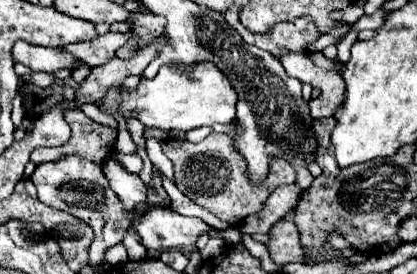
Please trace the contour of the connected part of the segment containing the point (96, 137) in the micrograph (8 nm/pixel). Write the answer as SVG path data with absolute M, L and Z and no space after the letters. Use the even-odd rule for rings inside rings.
M68 109L64 113L66 123L72 129L72 137L68 143L60 147L44 147L44 149L34 149L30 155L30 161L44 163L44 161L56 161L64 159L68 155L76 155L82 159L88 159L92 163L102 165L110 151L114 149L114 143L118 132L115 129L96 123L92 119L86 119L86 115L80 109ZM92 123L92 127L90 127Z

